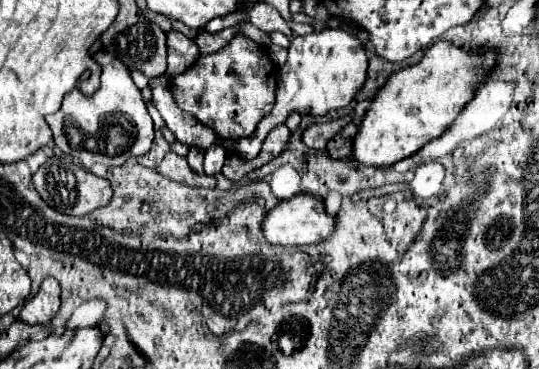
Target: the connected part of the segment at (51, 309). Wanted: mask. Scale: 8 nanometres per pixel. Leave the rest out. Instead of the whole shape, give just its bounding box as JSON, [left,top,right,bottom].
[21,278,59,324]

